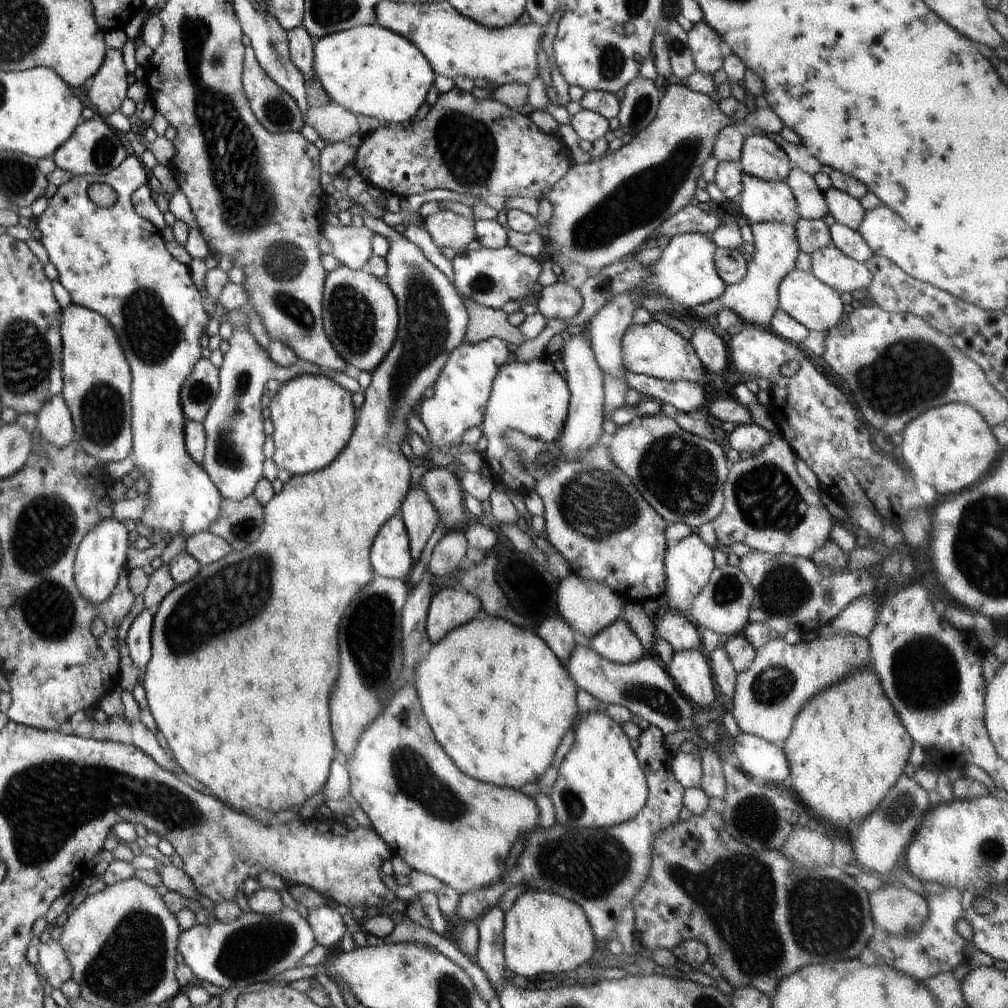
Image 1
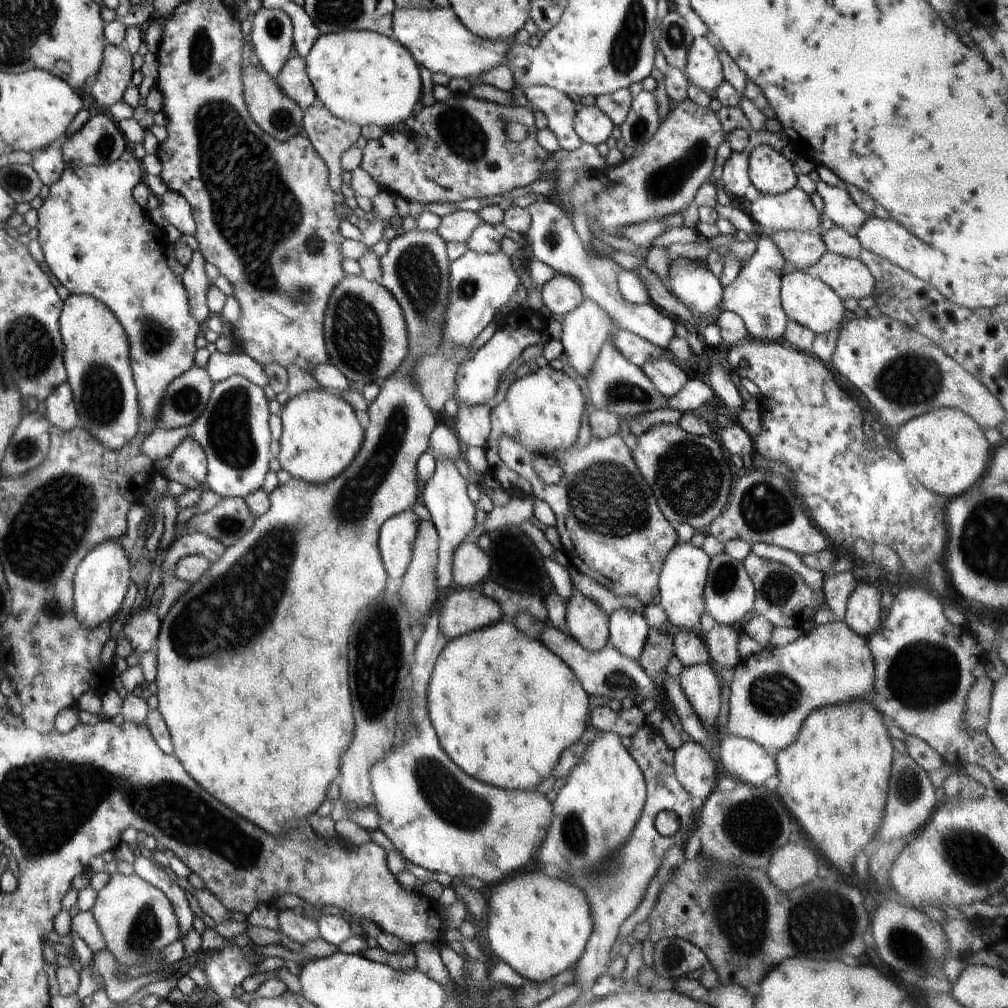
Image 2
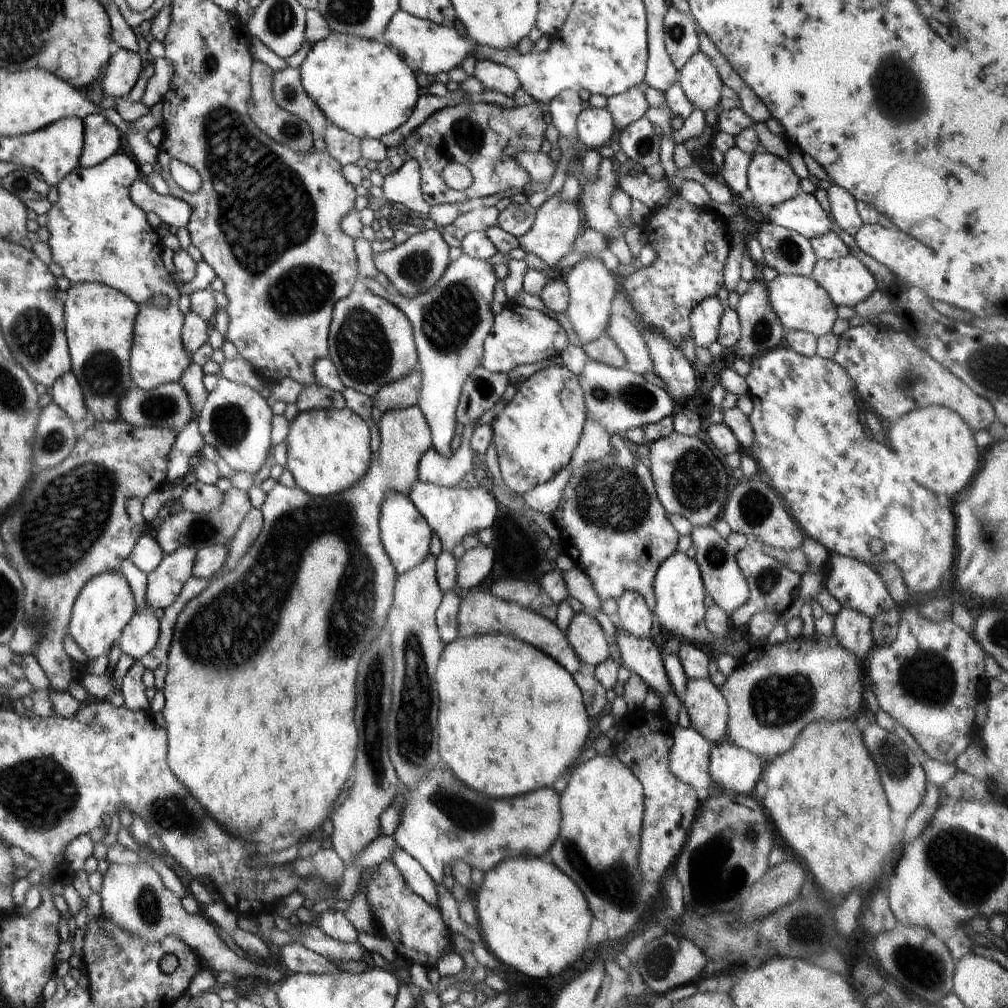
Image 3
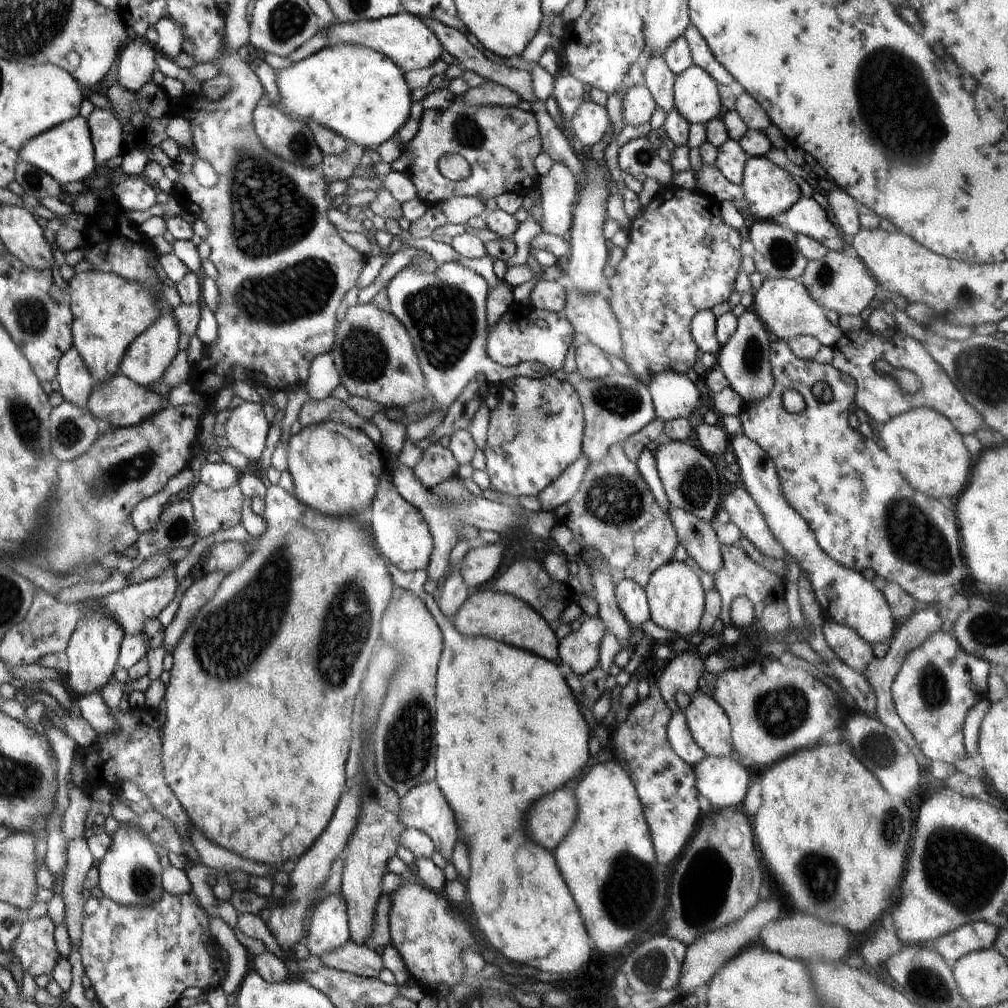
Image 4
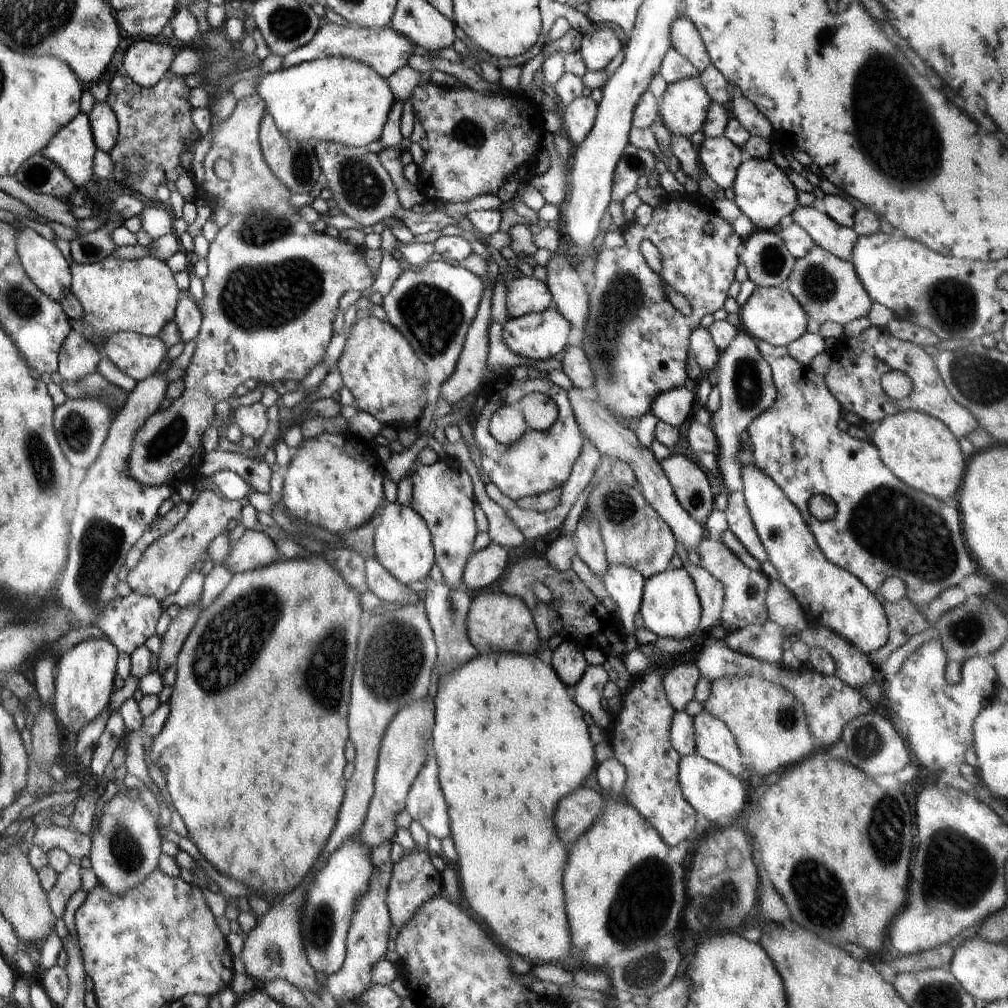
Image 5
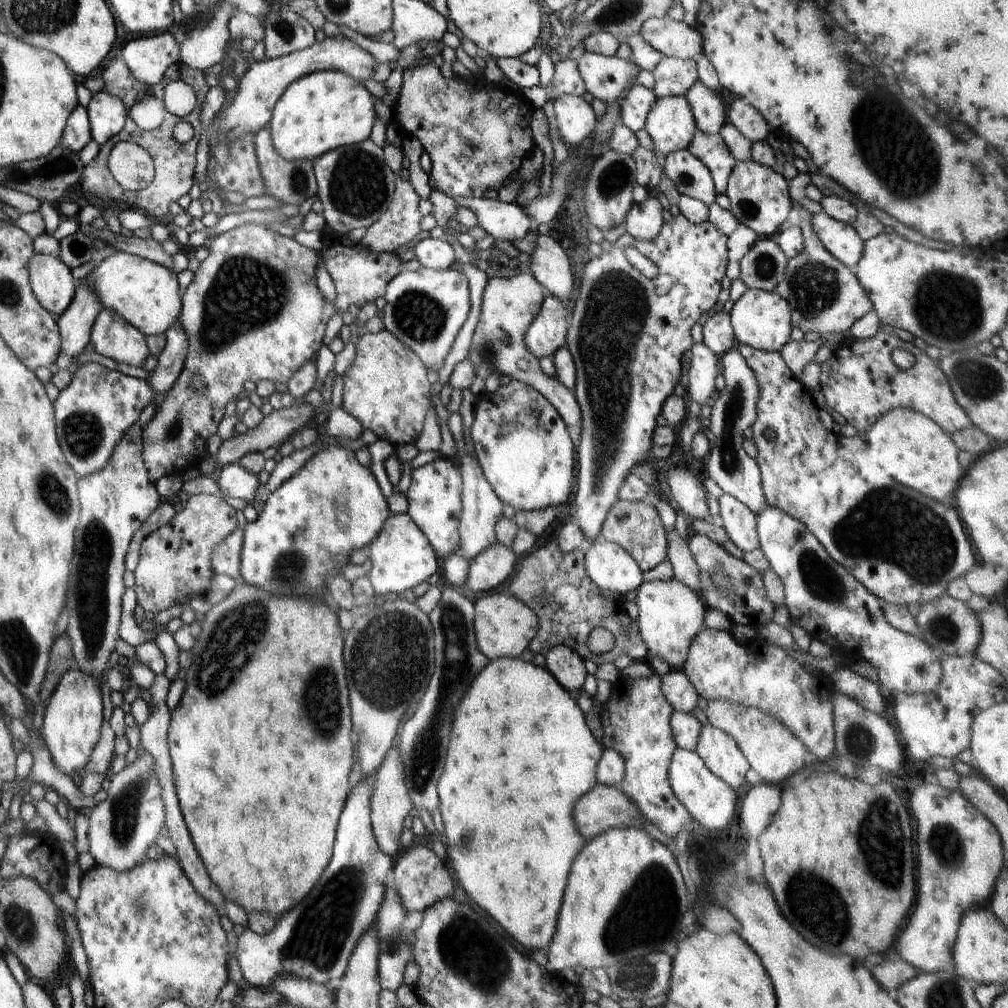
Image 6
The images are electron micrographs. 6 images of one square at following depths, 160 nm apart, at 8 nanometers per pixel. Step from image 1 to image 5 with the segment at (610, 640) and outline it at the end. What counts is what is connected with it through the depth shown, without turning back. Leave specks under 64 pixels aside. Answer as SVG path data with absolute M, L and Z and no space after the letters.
M608 564L608 568L602 577L605 590L618 605L620 611L619 622L628 633L625 640L625 655L633 649L639 648L634 634L636 627L634 618L636 618L636 613L639 611L642 602L645 581L640 572L621 564Z

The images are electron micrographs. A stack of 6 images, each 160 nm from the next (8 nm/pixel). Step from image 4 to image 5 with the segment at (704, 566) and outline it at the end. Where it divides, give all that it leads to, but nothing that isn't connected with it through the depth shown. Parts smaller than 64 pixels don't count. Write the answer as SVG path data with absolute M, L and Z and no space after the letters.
M572 387L566 391L566 394L571 402L576 424L579 424L583 436L601 452L601 456L610 456L612 460L622 461L630 466L636 480L639 482L640 491L646 502L660 515L660 518L664 519L664 522L672 529L678 542L682 542L688 551L695 549L698 553L700 542L704 538L701 523L692 518L692 515L688 514L683 506L680 506L674 496L668 477L665 476L651 449L644 447L638 441L634 429L622 426L600 403L587 399L580 389Z

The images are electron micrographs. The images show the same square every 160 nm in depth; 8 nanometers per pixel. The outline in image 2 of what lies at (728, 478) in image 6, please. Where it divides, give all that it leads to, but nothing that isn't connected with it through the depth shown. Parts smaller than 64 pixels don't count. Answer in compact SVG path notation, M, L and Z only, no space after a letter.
M761 231L761 237L756 242L755 255L749 258L733 284L723 288L723 301L719 309L719 314L728 310L736 313L743 320L748 337L756 341L782 338L789 321L780 298L781 270L786 264L784 257L769 238L769 233Z

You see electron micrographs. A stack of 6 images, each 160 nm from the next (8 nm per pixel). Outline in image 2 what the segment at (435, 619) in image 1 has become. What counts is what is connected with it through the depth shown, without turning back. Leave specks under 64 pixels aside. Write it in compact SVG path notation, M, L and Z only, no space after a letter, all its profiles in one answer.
M478 588L451 592L444 604L436 604L436 612L441 633L448 640L504 619L500 605Z

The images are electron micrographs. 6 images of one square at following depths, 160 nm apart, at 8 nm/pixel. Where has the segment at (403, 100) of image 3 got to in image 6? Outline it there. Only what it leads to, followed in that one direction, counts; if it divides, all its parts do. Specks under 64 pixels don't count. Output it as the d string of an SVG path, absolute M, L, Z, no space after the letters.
M316 71L286 87L274 105L268 130L273 146L284 160L311 161L335 148L370 138L376 116L372 94L359 80L340 71Z

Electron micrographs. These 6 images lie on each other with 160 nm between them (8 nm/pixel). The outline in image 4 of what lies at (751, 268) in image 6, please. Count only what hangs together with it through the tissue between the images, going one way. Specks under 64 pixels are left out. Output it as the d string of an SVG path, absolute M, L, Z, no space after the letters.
M758 220L746 233L756 249L756 271L765 278L797 281L804 274L809 261L798 250L794 232L773 220Z

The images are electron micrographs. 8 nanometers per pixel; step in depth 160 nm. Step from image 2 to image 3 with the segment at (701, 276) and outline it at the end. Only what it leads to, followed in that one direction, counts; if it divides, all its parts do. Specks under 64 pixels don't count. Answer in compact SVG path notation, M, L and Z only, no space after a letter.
M716 297L704 299L690 313L691 338L697 347L708 347L717 341L721 316L724 312L720 300Z

